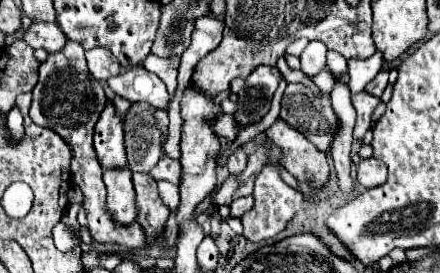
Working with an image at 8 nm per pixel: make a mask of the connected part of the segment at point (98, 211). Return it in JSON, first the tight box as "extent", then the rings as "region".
{"extent":[30,41,146,249],"region":[[[66,41],[66,45],[50,53],[48,59],[40,65],[40,79],[32,91],[32,107],[30,107],[30,117],[36,125],[46,127],[56,131],[72,149],[72,181],[80,187],[84,193],[84,209],[86,209],[86,219],[88,219],[88,229],[90,235],[96,243],[100,245],[120,245],[126,249],[138,249],[146,245],[142,227],[138,223],[132,225],[118,225],[112,219],[112,213],[106,209],[106,187],[102,181],[102,167],[98,163],[98,157],[94,153],[94,125],[106,105],[106,95],[102,85],[90,77],[90,71],[86,67],[84,59],[84,49],[74,43]]]}

